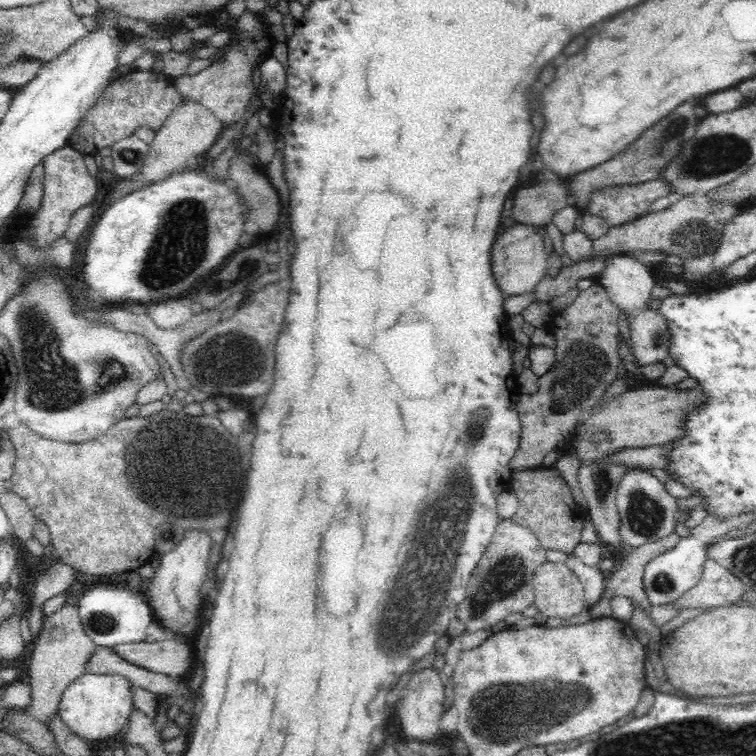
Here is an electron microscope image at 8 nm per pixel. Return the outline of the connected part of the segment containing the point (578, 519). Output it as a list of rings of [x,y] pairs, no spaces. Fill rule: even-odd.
[[[555,468],[512,471],[510,488],[518,499],[517,512],[511,519],[523,525],[538,537],[544,550],[558,550],[572,555],[574,548],[580,544],[580,533],[588,512],[576,504],[566,481]]]

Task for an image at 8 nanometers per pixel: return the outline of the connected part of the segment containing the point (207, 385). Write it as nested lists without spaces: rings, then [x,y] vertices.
[[[278,283],[268,284],[244,299],[232,318],[186,339],[179,346],[179,362],[191,387],[200,389],[208,398],[254,398],[272,389],[275,348],[288,307],[288,292]]]

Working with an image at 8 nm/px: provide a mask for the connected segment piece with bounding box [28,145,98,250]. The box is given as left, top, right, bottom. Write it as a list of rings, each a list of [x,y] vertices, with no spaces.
[[[65,145],[64,148],[58,148],[45,156],[43,159],[44,166],[44,195],[40,204],[40,208],[34,213],[34,218],[30,222],[30,232],[34,234],[34,244],[42,250],[48,244],[52,244],[58,236],[62,236],[66,232],[70,217],[79,208],[90,205],[92,198],[96,196],[96,182],[98,178],[93,179],[86,171],[84,165],[84,157],[79,153],[78,149]]]

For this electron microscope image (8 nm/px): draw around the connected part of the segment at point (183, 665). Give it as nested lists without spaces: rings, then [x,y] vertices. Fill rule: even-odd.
[[[174,639],[142,640],[112,646],[126,662],[160,674],[186,679],[192,671],[195,654],[185,642]]]

